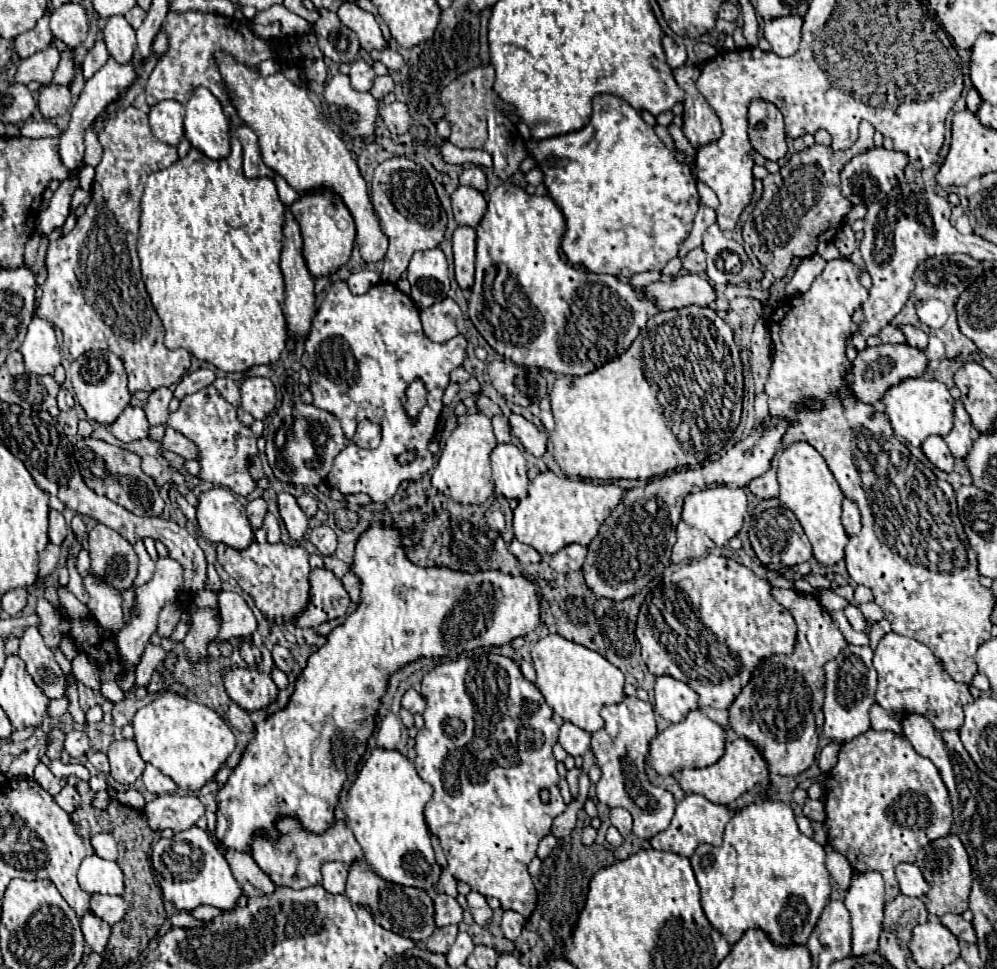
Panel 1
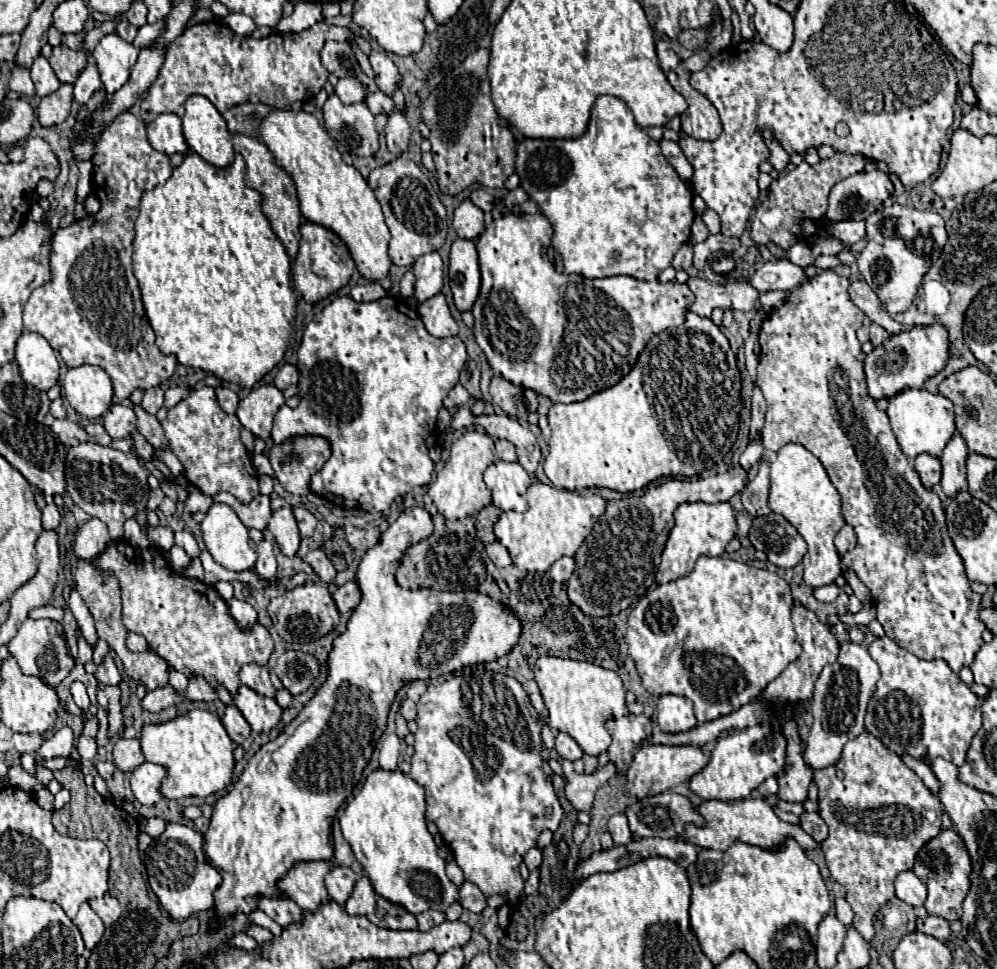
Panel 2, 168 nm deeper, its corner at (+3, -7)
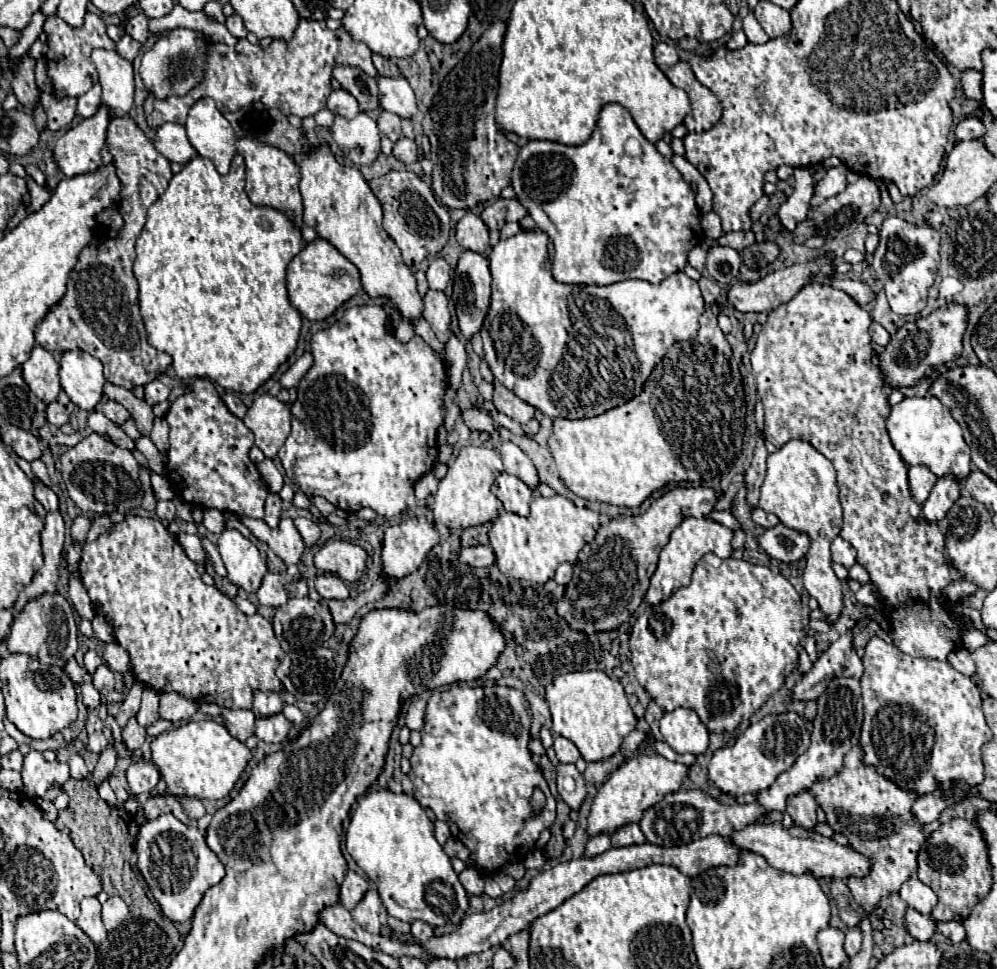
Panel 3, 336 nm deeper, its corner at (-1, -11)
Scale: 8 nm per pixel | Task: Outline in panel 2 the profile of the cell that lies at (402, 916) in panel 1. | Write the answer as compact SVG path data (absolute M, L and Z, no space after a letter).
M365 875L355 883L355 889L345 903L345 911L349 915L365 915L373 925L381 929L417 929L415 915L409 913L405 907L391 903L389 899L375 893L371 881Z

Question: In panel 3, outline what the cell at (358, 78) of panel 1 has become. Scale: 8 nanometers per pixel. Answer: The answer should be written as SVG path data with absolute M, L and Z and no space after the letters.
M337 89L327 97L327 109L333 115L347 117L347 119L351 119L351 117L355 117L359 113L359 105L357 105L355 97L351 97L345 89Z

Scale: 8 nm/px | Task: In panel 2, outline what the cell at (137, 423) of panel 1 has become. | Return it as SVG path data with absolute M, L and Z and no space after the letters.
M113 405L103 417L103 427L113 439L127 439L133 431L137 431L135 411L125 405Z

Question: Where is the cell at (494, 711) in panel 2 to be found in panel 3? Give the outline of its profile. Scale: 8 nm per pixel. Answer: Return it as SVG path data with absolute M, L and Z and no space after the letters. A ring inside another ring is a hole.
M451 685L447 689L437 689L433 691L429 703L427 703L427 713L425 713L425 721L427 725L421 729L421 745L413 749L413 755L411 755L411 773L409 773L409 779L413 781L415 785L415 797L417 801L423 805L423 807L429 807L433 809L433 813L437 815L437 819L445 821L449 827L451 827L451 835L455 839L459 839L463 845L467 845L473 853L473 861L477 863L475 867L481 869L483 873L493 873L497 871L499 867L503 867L507 861L523 861L525 855L535 847L535 841L539 837L539 833L543 829L549 829L555 821L555 799L547 787L547 781L541 773L541 769L533 763L531 759L531 753L527 749L527 743L529 743L529 723L531 723L531 711L529 711L529 703L525 699L525 695L517 689L511 689L511 687L501 687L501 685L483 685L481 687L461 687L461 685ZM533 789L541 789L547 797L547 803L543 807L543 811L539 815L533 815L531 813L531 795L533 795Z

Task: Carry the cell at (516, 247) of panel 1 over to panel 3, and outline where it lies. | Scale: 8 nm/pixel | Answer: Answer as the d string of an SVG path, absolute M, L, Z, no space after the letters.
M519 231L515 237L499 241L489 257L493 295L487 321L491 323L489 333L495 343L497 359L505 363L503 385L551 419L597 417L627 403L637 391L641 393L643 383L673 343L695 337L699 331L697 319L705 311L705 301L699 283L689 279L683 271L673 273L659 285L639 279L605 287L557 283L551 275L547 243L549 239L541 231Z

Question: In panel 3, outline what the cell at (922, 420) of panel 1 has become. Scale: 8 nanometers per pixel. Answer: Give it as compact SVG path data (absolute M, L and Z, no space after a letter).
M925 395L903 399L891 409L887 431L893 447L907 465L927 465L933 475L951 477L955 481L963 481L971 473L969 445L963 439L963 429L937 397Z

